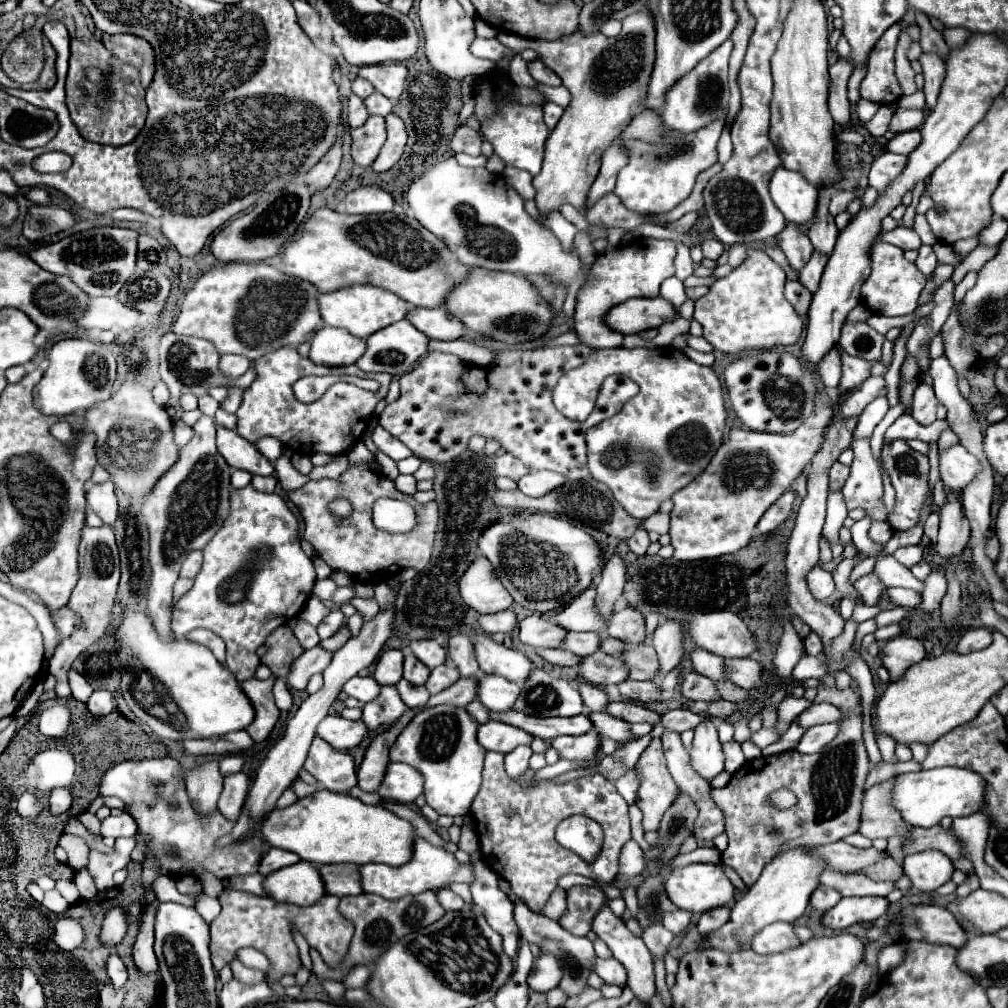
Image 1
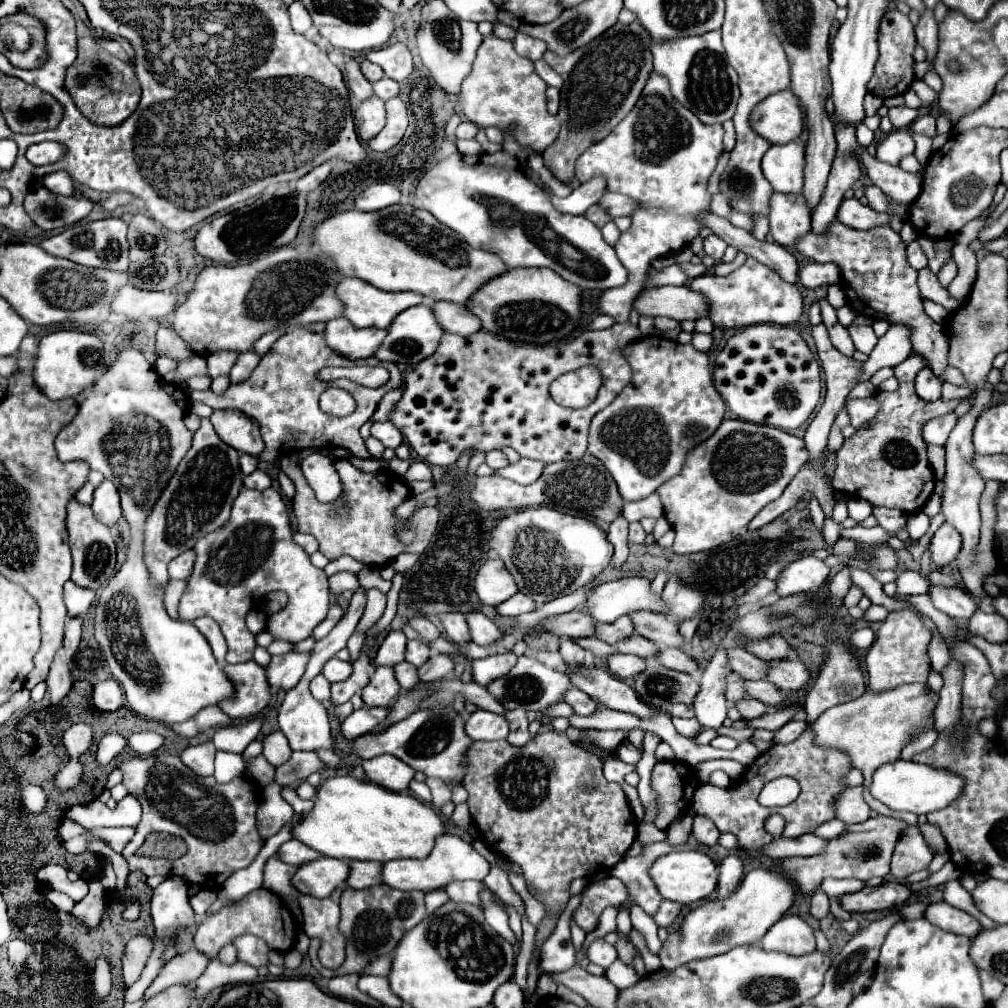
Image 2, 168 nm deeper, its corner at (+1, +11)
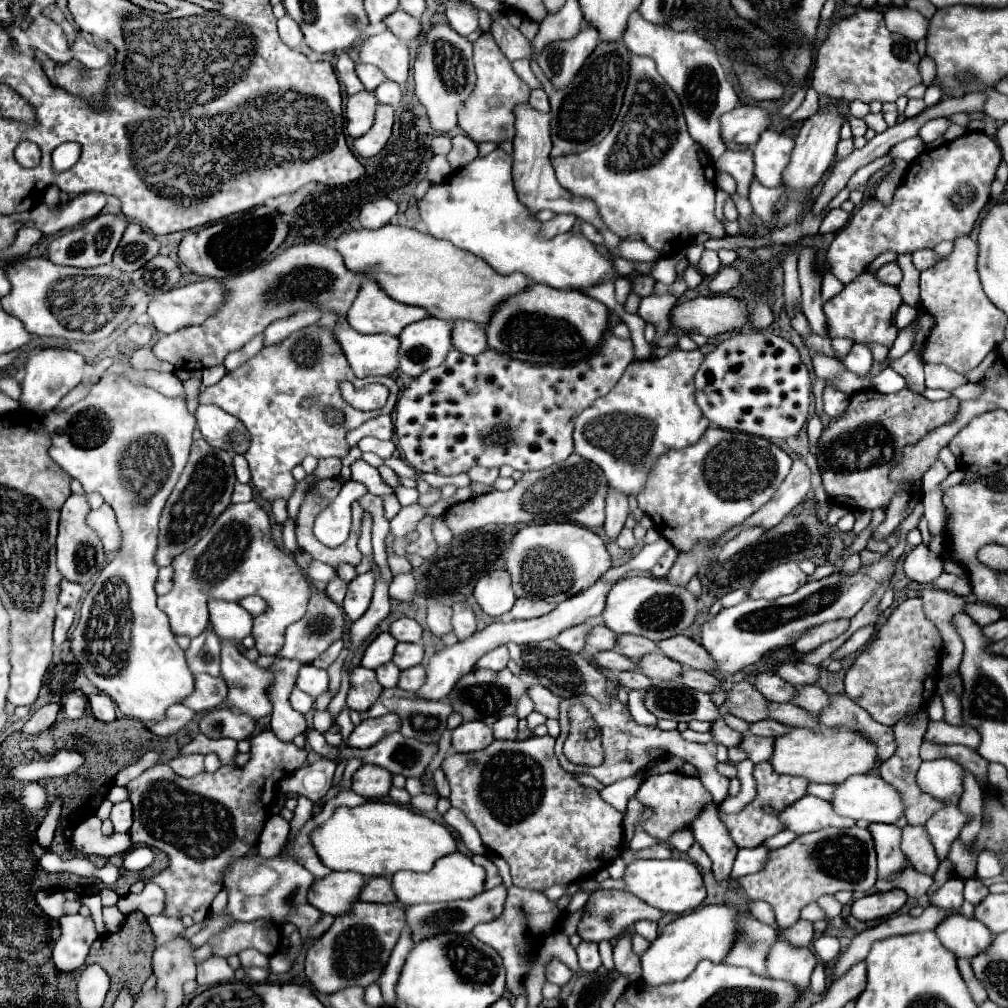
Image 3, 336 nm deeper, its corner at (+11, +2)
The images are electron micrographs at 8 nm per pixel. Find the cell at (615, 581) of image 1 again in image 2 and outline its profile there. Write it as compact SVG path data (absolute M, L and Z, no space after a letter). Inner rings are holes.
M618 517L614 523L610 523L608 541L614 545L612 565L620 569L628 557L628 521L624 517Z

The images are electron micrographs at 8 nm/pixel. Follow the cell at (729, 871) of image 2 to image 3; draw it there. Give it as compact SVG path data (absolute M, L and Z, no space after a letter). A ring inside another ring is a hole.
M712 802L692 820L694 838L712 860L712 874L718 882L730 878L730 870L738 852L726 826L718 818L718 806Z

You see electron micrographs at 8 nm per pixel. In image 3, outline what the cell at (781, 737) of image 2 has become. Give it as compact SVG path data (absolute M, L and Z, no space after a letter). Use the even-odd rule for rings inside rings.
M746 734L746 738L742 740L740 744L746 752L748 752L748 758L752 762L764 762L764 760L770 760L772 758L772 746L774 746L774 738L770 736L752 736L752 734Z

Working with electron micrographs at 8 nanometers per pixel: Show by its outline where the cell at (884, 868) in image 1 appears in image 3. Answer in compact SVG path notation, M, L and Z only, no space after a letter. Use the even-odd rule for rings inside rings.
M824 828L804 834L792 844L772 850L764 870L742 876L740 886L750 900L764 900L772 906L780 928L792 926L800 918L800 910L818 900L822 894L836 894L840 890L870 892L876 884L876 850L870 830L852 828Z

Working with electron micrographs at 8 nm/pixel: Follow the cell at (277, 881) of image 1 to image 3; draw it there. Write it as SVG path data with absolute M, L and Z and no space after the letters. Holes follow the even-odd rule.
M332 872L328 878L320 878L308 890L308 902L318 908L322 914L344 914L350 910L350 904L358 900L360 890L364 888L364 876L356 872Z

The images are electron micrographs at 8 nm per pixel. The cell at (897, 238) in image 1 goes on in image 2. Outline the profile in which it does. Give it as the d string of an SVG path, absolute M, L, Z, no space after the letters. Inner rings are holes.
M844 199L842 205L838 207L836 219L854 229L870 229L876 225L890 223L890 215L876 213L868 205L862 205L858 199Z

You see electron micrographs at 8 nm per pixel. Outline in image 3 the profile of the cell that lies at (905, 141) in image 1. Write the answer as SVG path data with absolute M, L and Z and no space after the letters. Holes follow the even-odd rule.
M936 118L936 120L926 122L926 124L920 128L918 136L922 138L922 142L924 142L924 144L930 144L930 142L934 142L936 138L940 138L940 136L946 132L946 128L948 128L948 126L950 126L948 118Z

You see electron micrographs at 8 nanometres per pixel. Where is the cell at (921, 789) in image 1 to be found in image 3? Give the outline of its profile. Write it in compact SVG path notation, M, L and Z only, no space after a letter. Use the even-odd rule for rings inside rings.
M876 774L852 776L846 782L838 784L836 792L834 792L834 798L832 798L832 806L834 806L836 814L840 814L840 816L848 816L848 818L854 818L854 820L864 818L868 822L896 824L904 816L902 794L894 786L884 782L884 778L880 778Z

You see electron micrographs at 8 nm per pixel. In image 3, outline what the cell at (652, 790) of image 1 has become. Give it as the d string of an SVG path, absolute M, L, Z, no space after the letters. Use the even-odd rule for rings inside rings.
M680 772L660 774L660 776L646 776L642 786L636 792L636 798L644 804L654 808L654 816L644 824L644 830L660 840L666 840L670 834L674 834L678 828L686 828L692 824L692 818L708 804L712 802L712 794L702 786L700 778L686 776Z

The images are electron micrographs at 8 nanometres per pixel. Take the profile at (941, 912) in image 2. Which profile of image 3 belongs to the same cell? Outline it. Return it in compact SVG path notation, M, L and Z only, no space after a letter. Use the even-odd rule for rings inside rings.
M950 914L950 918L944 918L934 932L940 942L958 958L972 958L980 954L988 942L992 942L992 934L982 922L962 914Z

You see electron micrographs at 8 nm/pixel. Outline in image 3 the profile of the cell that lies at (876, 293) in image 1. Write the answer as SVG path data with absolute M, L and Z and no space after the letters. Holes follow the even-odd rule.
M866 268L862 274L858 274L858 278L854 278L850 284L846 284L840 294L836 294L832 300L828 300L824 304L824 314L826 314L828 326L830 326L830 338L848 336L858 344L880 342L890 348L898 336L894 316L896 316L900 304L902 304L902 296L898 287L880 282L876 278L876 274Z

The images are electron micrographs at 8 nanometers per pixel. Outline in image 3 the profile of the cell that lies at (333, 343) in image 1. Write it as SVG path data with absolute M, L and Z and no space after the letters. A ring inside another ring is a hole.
M340 318L338 324L334 326L334 338L344 350L344 356L358 378L378 376L378 374L384 376L384 374L392 374L398 368L398 344L400 342L396 336L390 336L390 334L368 334L366 336L366 334L352 330L346 318Z

